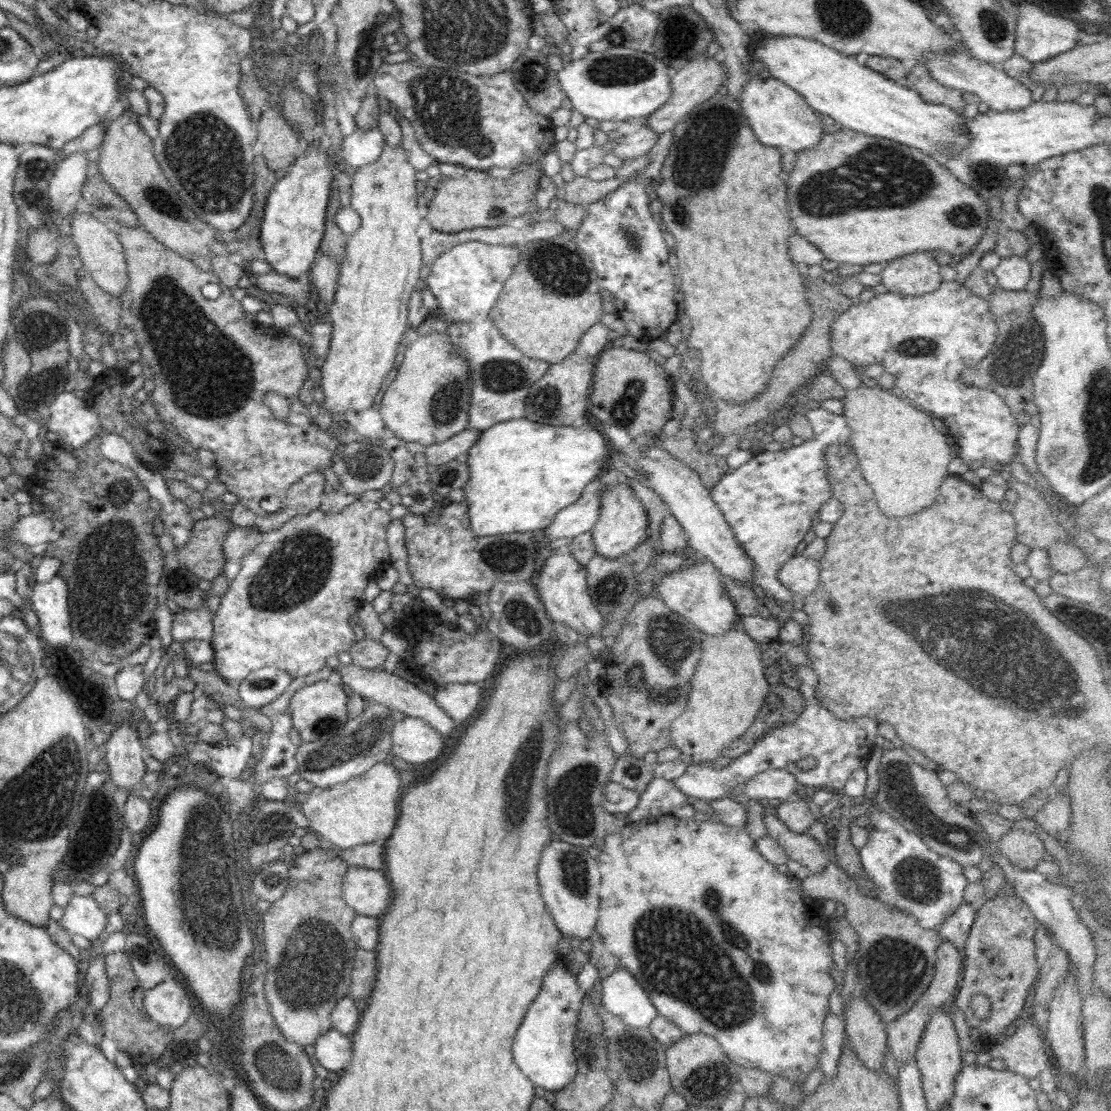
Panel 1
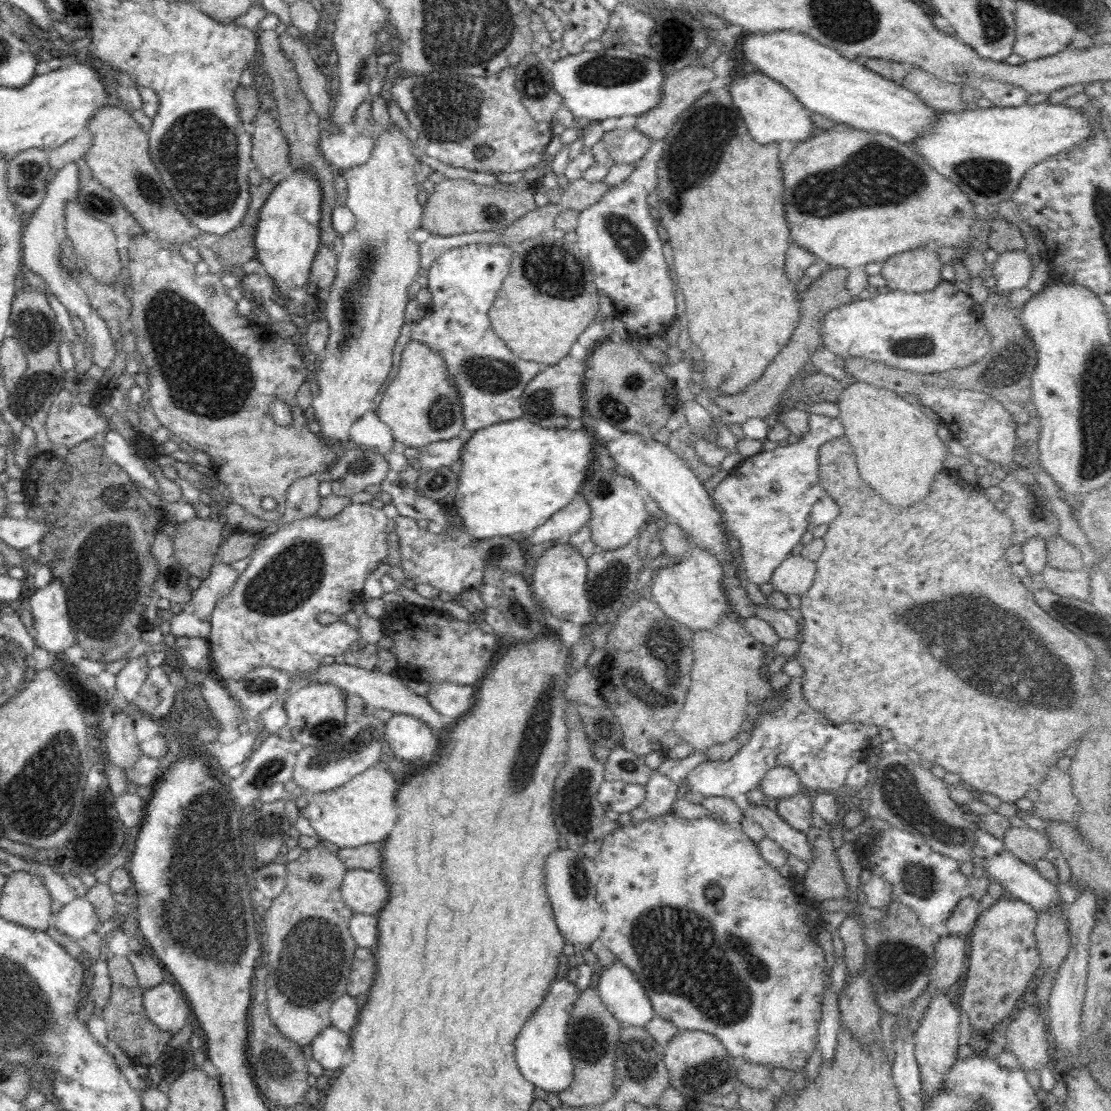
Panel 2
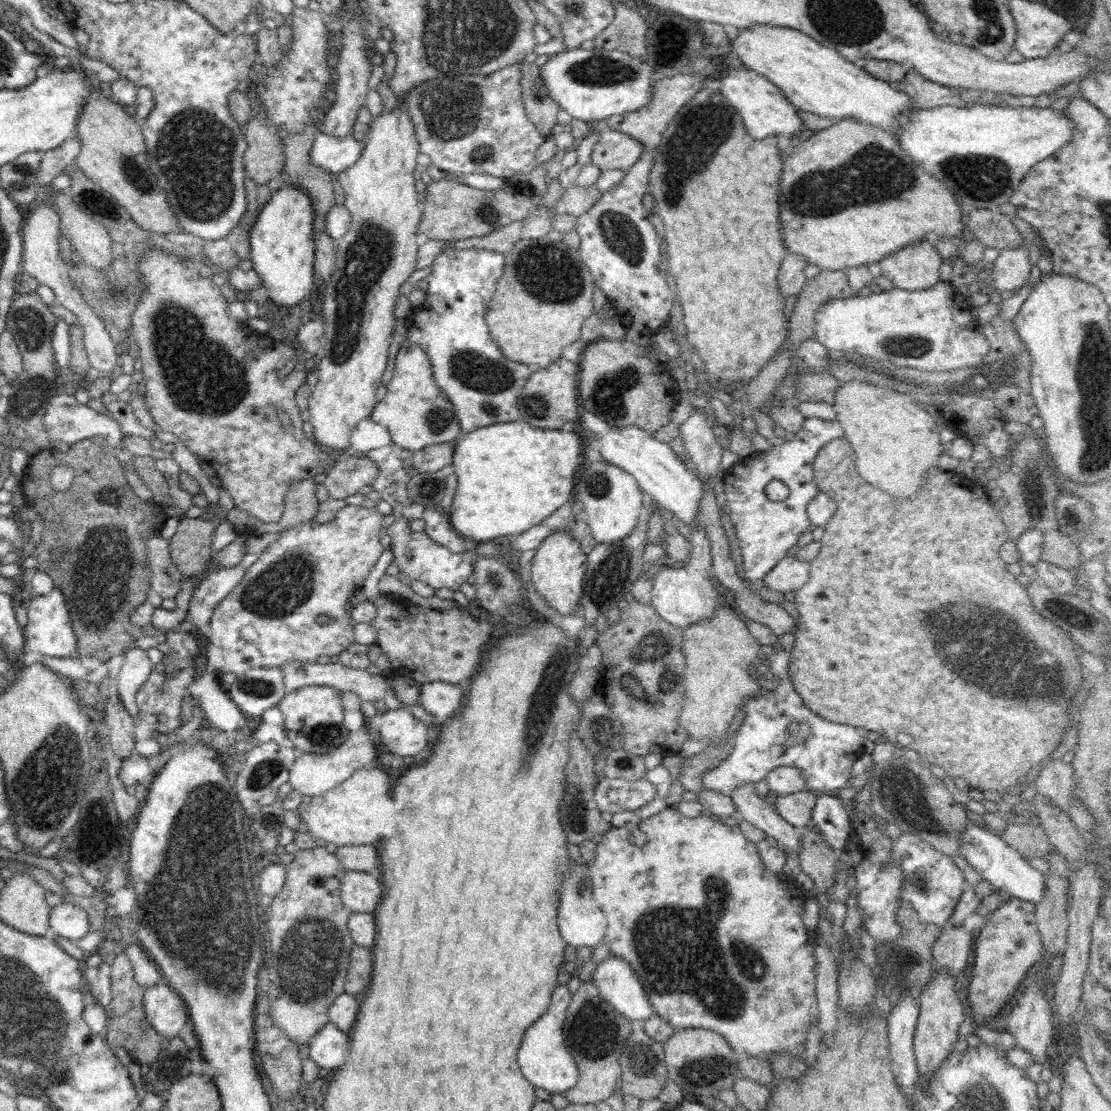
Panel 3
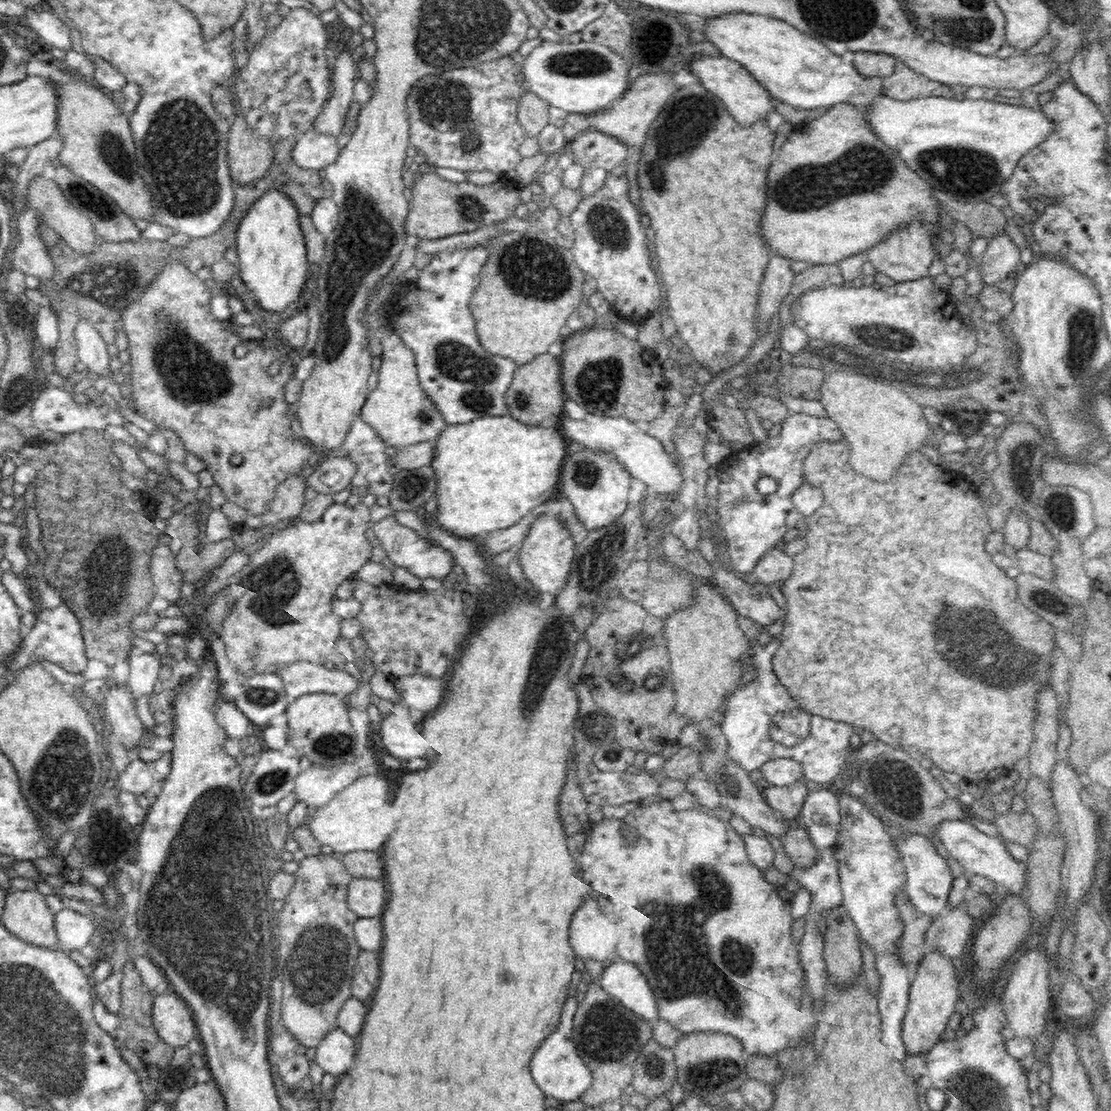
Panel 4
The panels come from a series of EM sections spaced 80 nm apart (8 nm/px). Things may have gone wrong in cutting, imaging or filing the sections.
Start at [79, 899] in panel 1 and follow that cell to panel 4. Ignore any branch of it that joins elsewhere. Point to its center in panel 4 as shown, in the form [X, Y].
[75, 930]

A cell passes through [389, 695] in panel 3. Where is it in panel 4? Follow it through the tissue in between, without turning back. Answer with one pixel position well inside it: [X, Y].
[302, 679]

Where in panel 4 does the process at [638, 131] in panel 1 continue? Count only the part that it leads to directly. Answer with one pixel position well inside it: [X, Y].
[594, 149]

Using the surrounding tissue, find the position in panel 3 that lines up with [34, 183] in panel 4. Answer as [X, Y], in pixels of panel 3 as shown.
[43, 190]

